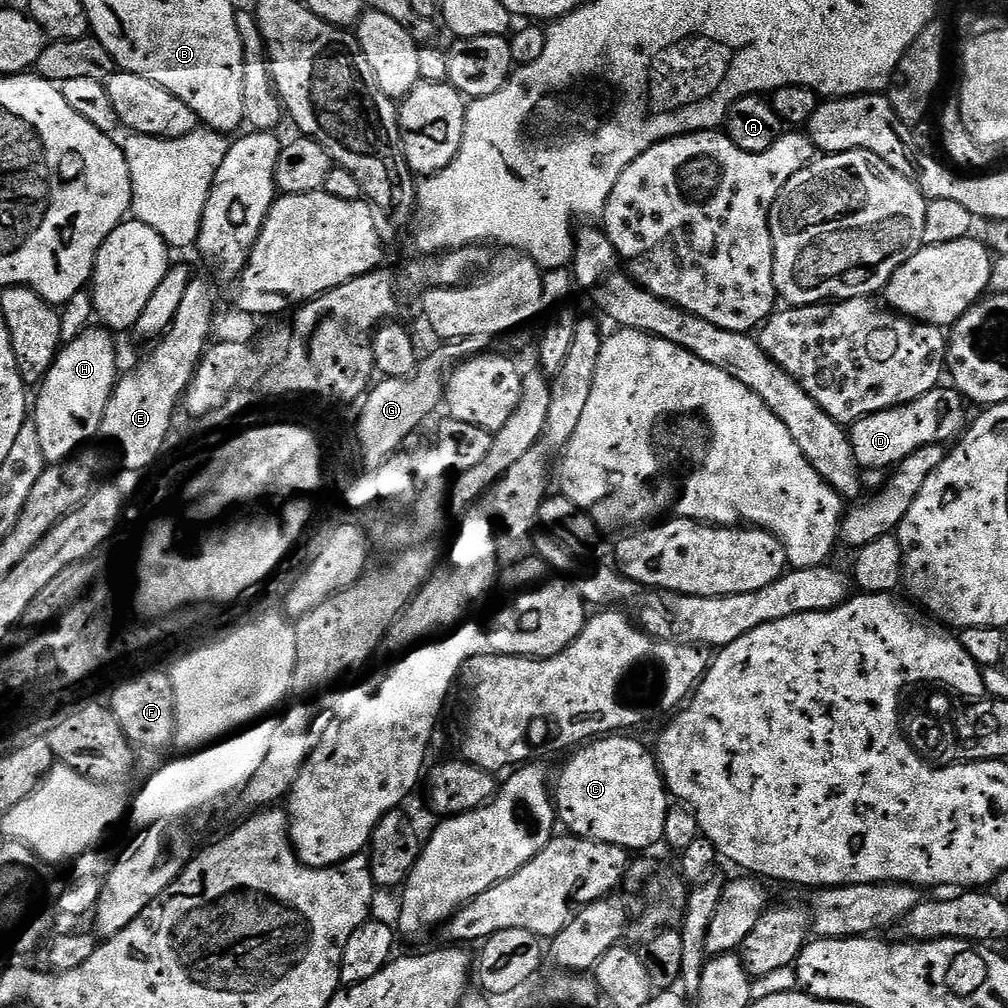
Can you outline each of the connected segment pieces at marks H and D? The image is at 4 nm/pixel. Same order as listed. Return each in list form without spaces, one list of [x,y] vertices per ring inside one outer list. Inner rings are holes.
[[[88,327],[76,340],[61,347],[50,370],[41,380],[32,406],[32,419],[47,463],[67,460],[95,439],[106,403],[118,379],[118,356],[113,339],[115,337],[109,329]]]
[[[938,386],[914,402],[888,408],[885,412],[875,412],[873,416],[867,416],[860,423],[851,425],[850,439],[857,465],[861,469],[892,470],[908,456],[931,444],[944,446],[947,445],[947,440],[955,441],[969,427],[969,405],[966,403],[966,397],[955,386],[944,387]]]

